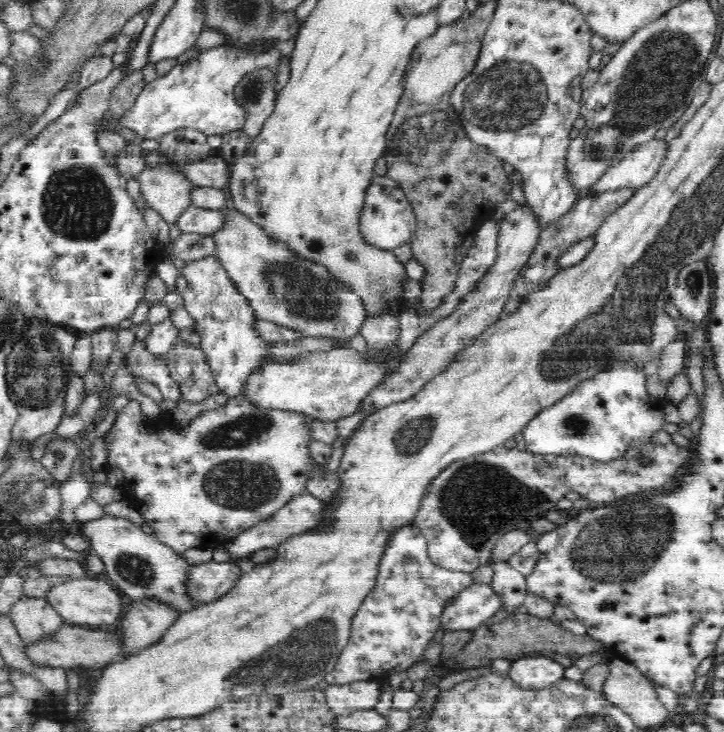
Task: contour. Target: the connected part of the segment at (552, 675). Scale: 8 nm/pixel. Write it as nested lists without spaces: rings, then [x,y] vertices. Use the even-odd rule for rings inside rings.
[[[534,655],[513,662],[507,676],[525,689],[541,689],[563,679],[564,669],[550,657]]]

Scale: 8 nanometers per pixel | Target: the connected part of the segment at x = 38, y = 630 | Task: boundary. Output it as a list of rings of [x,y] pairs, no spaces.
[[[25,594],[12,606],[9,616],[25,643],[48,638],[66,624],[48,601]]]

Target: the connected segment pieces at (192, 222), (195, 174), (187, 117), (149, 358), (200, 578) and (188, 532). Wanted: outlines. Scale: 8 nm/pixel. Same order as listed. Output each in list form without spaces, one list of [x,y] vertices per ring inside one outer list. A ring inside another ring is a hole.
[[[192,205],[176,220],[182,233],[213,234],[224,226],[224,209],[208,210]]]
[[[216,154],[202,160],[182,165],[180,169],[186,173],[190,183],[196,187],[214,187],[218,189],[227,186],[228,182],[228,165],[222,157]]]
[[[224,45],[206,52],[190,49],[178,57],[178,64],[168,74],[147,84],[132,108],[120,115],[120,124],[144,139],[154,140],[179,128],[194,128],[208,136],[240,130],[245,124],[246,111],[238,101],[237,85],[246,74],[260,68],[268,67],[276,73],[282,57],[282,52],[274,49],[264,53],[244,53]]]
[[[136,339],[130,352],[125,354],[124,361],[125,369],[132,376],[145,378],[148,382],[156,384],[164,399],[168,399],[174,402],[174,404],[180,402],[181,390],[179,389],[179,384],[170,376],[166,361],[162,359],[160,355],[152,354],[145,347],[145,341]]]
[[[206,562],[188,569],[185,588],[192,605],[199,608],[209,602],[219,600],[242,576],[242,569],[232,565],[232,562]]]
[[[230,397],[228,402],[215,409],[206,409],[202,411],[190,424],[176,429],[174,425],[159,425],[155,420],[148,419],[146,414],[142,413],[142,408],[136,400],[131,400],[118,414],[113,422],[112,427],[104,436],[106,448],[108,450],[108,458],[106,467],[118,466],[124,474],[124,481],[118,487],[124,494],[124,499],[131,499],[134,507],[142,515],[145,522],[150,524],[156,532],[156,538],[164,543],[170,550],[175,552],[184,552],[190,546],[198,546],[198,548],[216,548],[216,544],[220,544],[222,538],[236,538],[243,534],[246,530],[252,529],[260,522],[270,519],[274,513],[284,507],[296,495],[302,495],[307,492],[306,484],[310,480],[310,466],[312,466],[313,458],[310,456],[310,426],[315,422],[314,417],[304,418],[304,414],[284,414],[284,410],[280,409],[264,409],[256,410],[256,406],[252,406],[252,401],[248,402],[248,397]]]

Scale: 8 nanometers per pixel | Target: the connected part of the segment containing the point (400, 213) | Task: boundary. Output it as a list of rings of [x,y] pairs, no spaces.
[[[375,183],[368,185],[362,216],[359,218],[360,234],[368,244],[384,250],[395,249],[397,246],[409,242],[416,232],[416,227],[415,214],[402,189]]]

